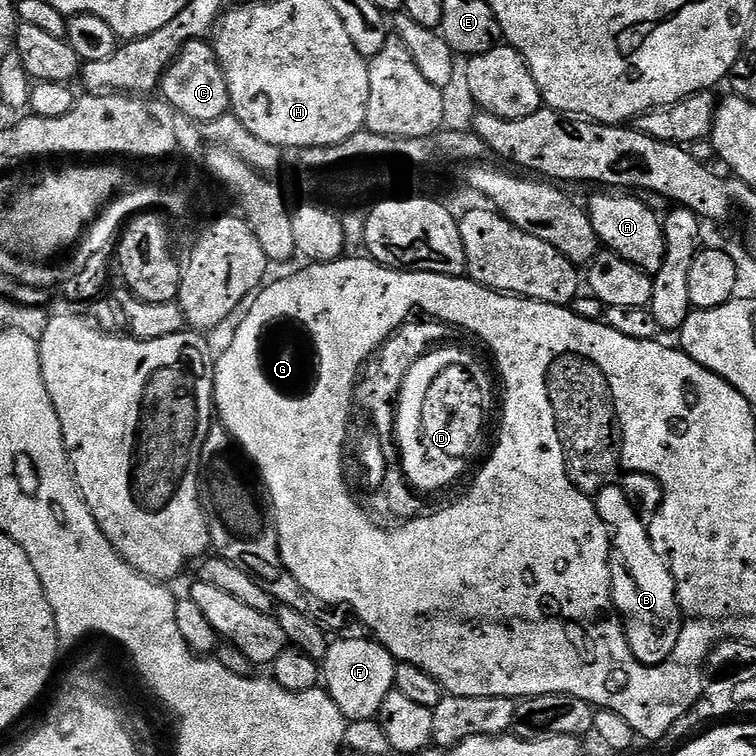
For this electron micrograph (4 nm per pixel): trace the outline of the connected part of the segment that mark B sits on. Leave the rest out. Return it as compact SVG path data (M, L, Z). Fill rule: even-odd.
M617 526L612 537L612 600L624 622L628 645L644 664L661 664L682 644L682 613L667 562L654 550L652 536L635 526Z

